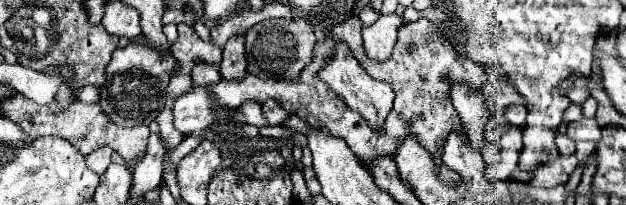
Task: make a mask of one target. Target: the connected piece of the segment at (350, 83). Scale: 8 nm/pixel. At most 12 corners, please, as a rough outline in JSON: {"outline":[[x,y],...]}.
{"outline":[[343,43],[321,79],[381,131],[391,87]]}

